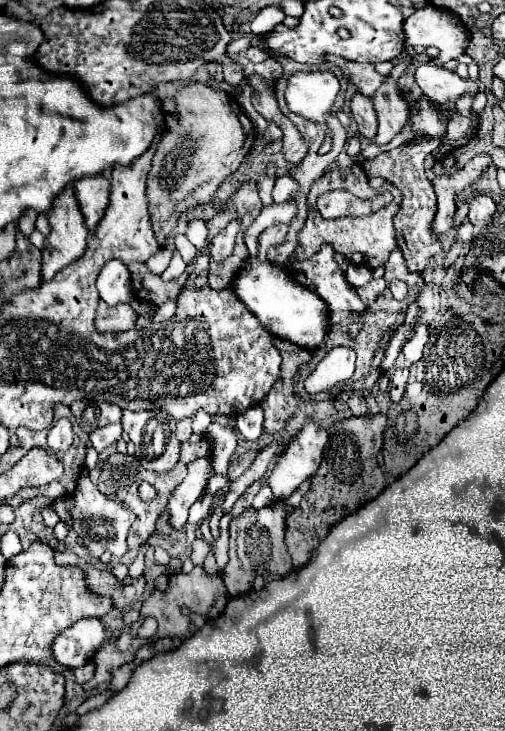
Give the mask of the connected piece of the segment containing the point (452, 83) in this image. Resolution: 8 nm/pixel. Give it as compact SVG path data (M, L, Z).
M443 59L421 63L415 71L415 81L423 95L435 105L445 101L455 101L461 95L477 95L477 83L471 79L461 79L455 71L443 69Z

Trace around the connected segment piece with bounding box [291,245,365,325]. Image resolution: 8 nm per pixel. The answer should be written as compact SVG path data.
M323 245L321 251L315 253L311 259L293 261L293 265L291 265L291 273L293 273L295 281L313 281L315 293L327 303L329 325L337 325L341 321L351 321L353 317L359 317L365 311L365 303L359 299L357 291L347 283L343 271L339 269L339 265L333 259L333 253L335 251L329 245Z

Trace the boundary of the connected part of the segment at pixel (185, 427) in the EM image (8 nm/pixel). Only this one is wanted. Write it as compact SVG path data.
M183 419L183 421L179 421L177 423L177 431L175 431L175 435L177 435L177 441L179 443L185 443L187 441L187 437L191 437L191 419Z

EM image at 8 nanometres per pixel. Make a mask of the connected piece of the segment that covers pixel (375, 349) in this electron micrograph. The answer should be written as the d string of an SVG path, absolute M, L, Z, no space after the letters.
M367 311L367 313L363 313L365 325L363 325L363 329L359 331L359 335L357 335L355 339L347 337L347 333L345 333L345 331L339 331L339 327L331 327L331 329L329 329L327 339L325 339L327 347L345 345L345 347L351 347L351 349L357 353L357 369L355 369L353 379L349 381L349 389L353 389L353 391L367 391L367 389L371 389L371 387L375 385L375 381L377 381L377 377L379 377L379 369L381 369L379 365L381 365L381 361L383 361L383 357L385 357L383 347L389 343L387 333L393 335L393 331L395 331L395 327L397 327L397 321L401 321L401 317L403 317L401 311L397 311L397 313Z

